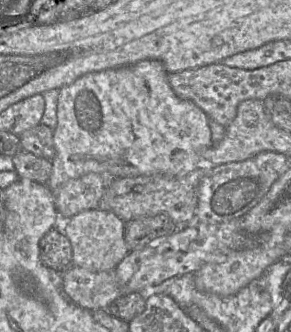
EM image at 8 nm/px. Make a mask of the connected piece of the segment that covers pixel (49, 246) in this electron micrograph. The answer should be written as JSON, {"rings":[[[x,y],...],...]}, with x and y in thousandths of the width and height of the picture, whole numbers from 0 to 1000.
{"rings":[[[182,687],[137,723],[137,777],[168,807],[216,822],[251,798],[251,759],[244,732],[227,705]]]}

